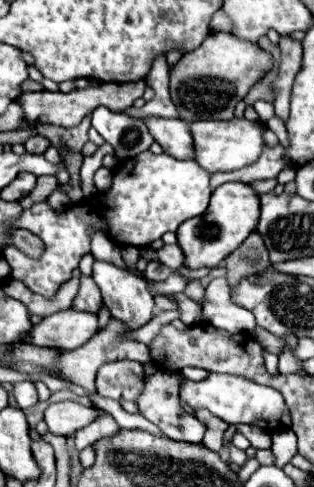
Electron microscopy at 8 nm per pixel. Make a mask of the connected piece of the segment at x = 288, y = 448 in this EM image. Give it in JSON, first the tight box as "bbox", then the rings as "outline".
{"bbox":[271,428,297,468],"outline":[[[281,428],[273,432],[273,446],[271,446],[277,462],[275,466],[283,468],[295,454],[297,454],[297,436],[291,428]]]}

